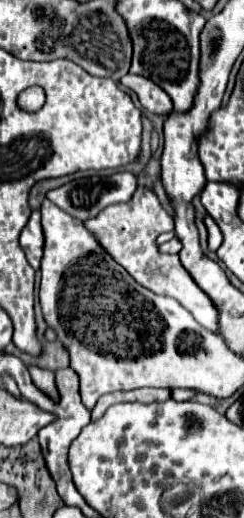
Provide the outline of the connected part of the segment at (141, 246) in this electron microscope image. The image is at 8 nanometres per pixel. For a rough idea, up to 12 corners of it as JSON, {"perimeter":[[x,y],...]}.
{"perimeter":[[135,195],[83,221],[127,273],[177,299],[217,333],[217,311],[179,257],[157,195]]}

